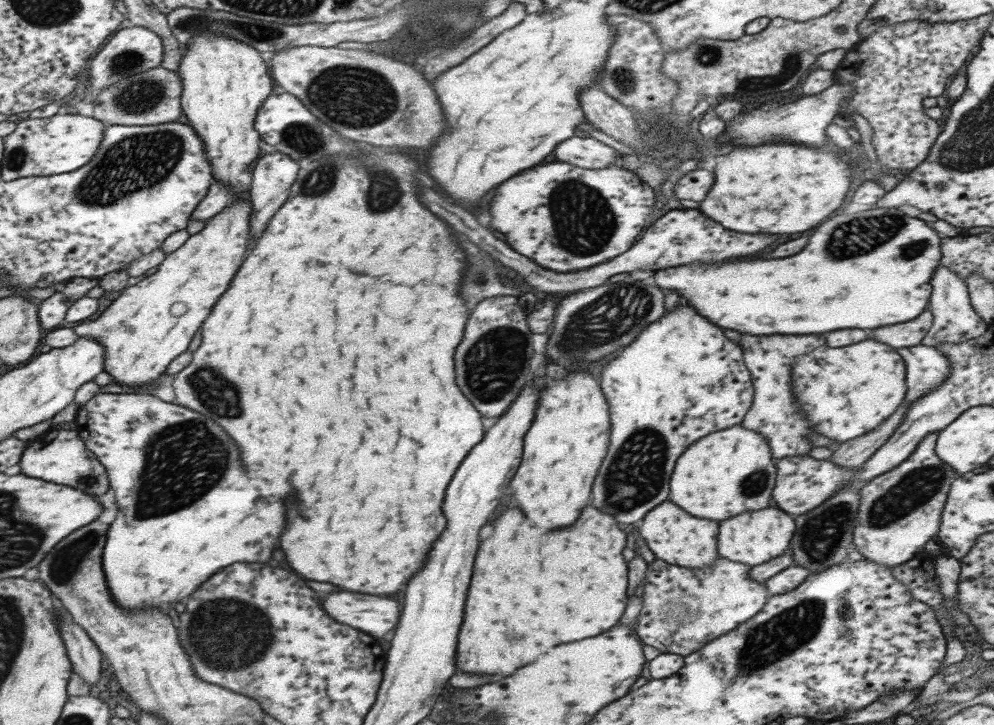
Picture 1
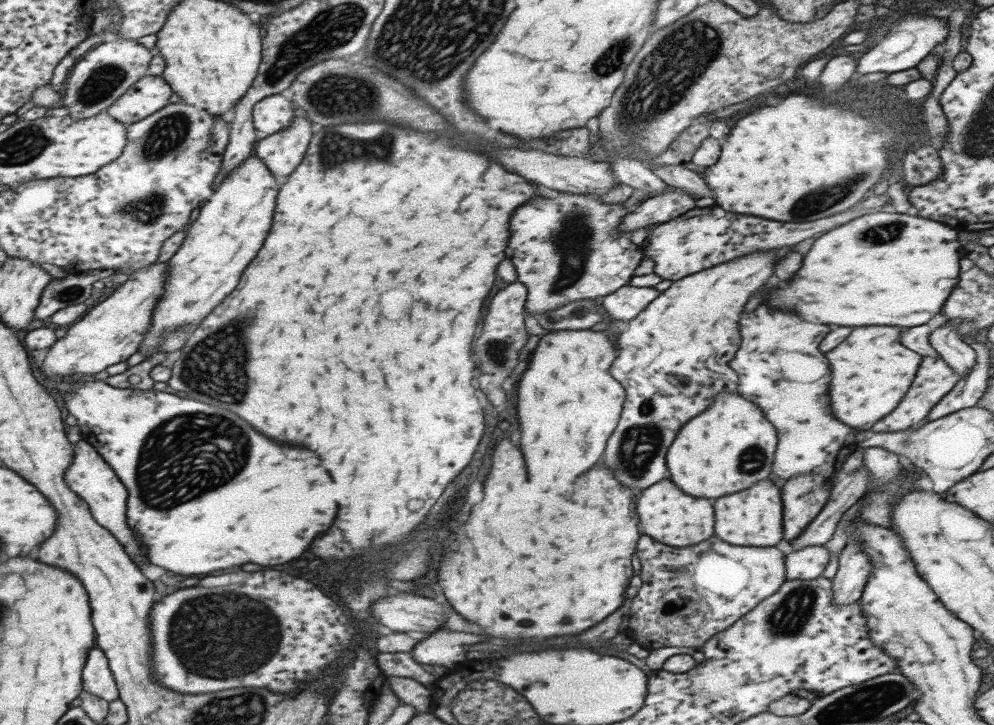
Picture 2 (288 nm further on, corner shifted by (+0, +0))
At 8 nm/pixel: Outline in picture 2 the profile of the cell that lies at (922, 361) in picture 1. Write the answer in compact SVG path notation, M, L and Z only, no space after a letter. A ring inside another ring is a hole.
M923 356L917 372L915 372L915 378L913 378L913 384L909 386L909 390L905 392L905 396L901 398L901 402L897 404L897 408L893 412L889 412L887 416L883 416L881 420L877 420L871 428L871 432L875 434L889 434L889 432L907 432L909 426L925 420L925 416L929 414L929 410L959 382L959 374L945 362L941 360L939 356L933 358L933 356Z

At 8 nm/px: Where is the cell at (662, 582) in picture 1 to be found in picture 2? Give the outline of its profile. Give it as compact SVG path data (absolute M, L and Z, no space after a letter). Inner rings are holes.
M641 536L637 542L637 558L641 562L641 588L639 592L631 598L631 614L627 616L627 626L631 630L633 640L645 648L647 652L663 648L663 646L685 646L685 648L699 648L701 644L707 642L707 638L719 634L721 630L727 630L731 624L741 620L747 612L751 612L761 600L767 600L773 596L781 584L787 580L785 578L785 554L781 546L775 548L753 548L753 546L733 546L717 536L711 536L709 540L687 546L687 548L671 548L667 544L661 544L649 536ZM671 588L685 588L695 592L697 600L695 604L701 604L703 610L685 610L689 606L683 606L681 610L673 608L667 614L661 614L661 594Z

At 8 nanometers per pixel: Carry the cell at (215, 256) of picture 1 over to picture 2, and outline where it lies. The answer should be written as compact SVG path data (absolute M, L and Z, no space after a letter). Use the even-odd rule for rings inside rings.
M247 158L245 164L219 184L209 202L201 206L197 220L191 222L175 256L165 262L167 278L163 294L157 298L149 330L139 344L137 352L141 356L149 358L155 352L161 352L167 336L173 332L195 330L235 288L241 272L255 258L267 236L279 188L281 184L257 158Z

